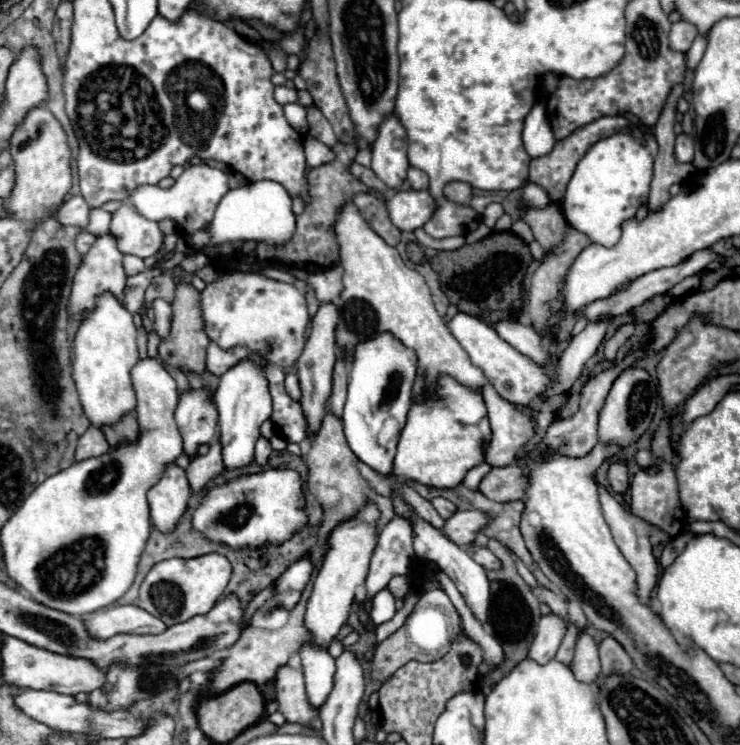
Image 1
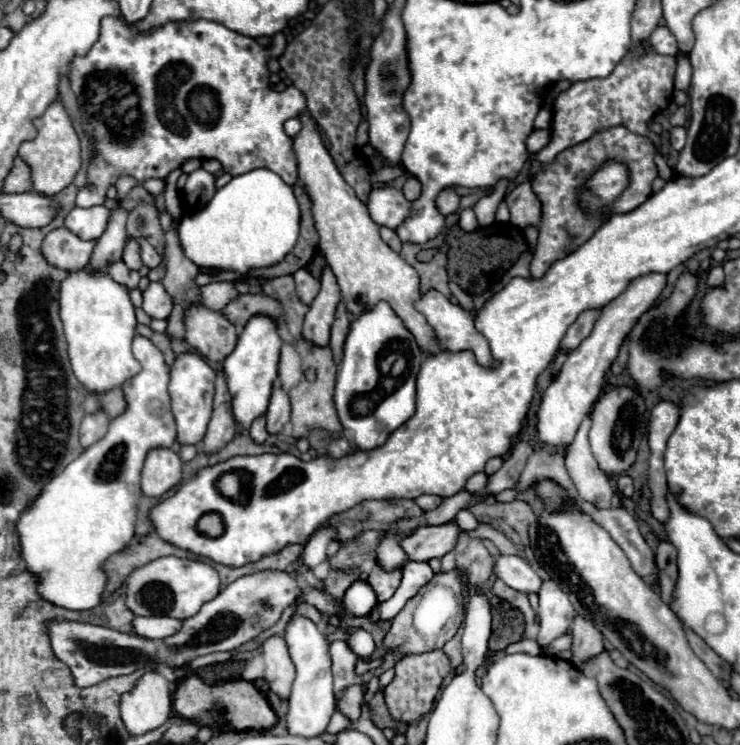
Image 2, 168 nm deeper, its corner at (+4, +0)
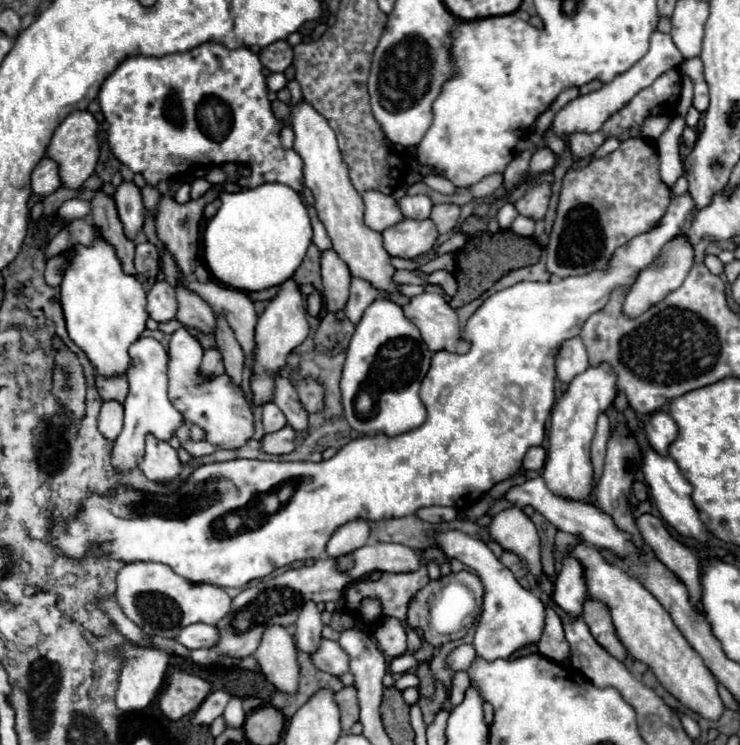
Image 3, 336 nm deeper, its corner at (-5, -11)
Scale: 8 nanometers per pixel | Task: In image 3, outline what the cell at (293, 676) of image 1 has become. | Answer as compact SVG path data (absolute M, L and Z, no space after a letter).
M267 627L255 659L261 665L263 675L277 691L295 695L299 689L299 663L297 649L291 633L285 627Z

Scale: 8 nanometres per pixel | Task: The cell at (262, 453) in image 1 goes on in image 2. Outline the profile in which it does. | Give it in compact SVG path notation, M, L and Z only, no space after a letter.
M264 414L258 416L258 418L252 422L252 426L250 426L250 436L252 436L254 442L258 442L258 444L262 444L262 442L268 438L268 432L266 432L266 416L264 416Z

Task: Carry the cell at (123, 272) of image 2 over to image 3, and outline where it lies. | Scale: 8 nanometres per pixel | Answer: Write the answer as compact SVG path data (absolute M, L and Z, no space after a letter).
M97 191L95 199L91 201L91 217L93 217L93 225L99 227L103 239L115 249L117 259L121 261L121 267L127 275L139 277L135 267L133 267L133 255L135 255L135 243L129 241L123 235L123 225L117 217L117 209L115 209L115 201L111 197L107 197L103 191Z

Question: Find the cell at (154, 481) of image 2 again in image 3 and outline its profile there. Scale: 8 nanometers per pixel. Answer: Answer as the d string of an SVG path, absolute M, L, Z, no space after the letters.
M149 435L147 447L145 447L145 457L143 457L143 463L139 465L139 469L145 473L147 479L167 485L181 475L183 465L177 457L177 451L169 443L151 439L151 435Z

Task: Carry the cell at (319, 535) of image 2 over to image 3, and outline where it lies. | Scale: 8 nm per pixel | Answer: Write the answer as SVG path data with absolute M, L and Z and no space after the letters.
M355 521L339 527L329 543L327 543L327 557L341 557L347 555L359 547L363 547L369 539L369 523L367 521Z

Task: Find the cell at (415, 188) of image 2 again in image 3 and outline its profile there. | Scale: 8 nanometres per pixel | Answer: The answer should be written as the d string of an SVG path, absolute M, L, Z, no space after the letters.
M405 195L397 201L403 215L409 219L427 219L431 213L431 199L427 195Z

